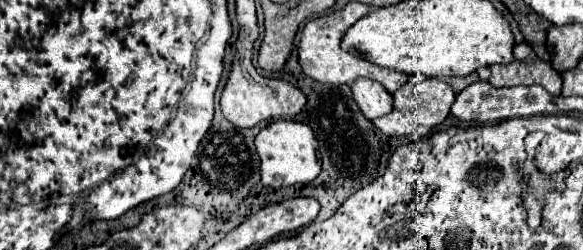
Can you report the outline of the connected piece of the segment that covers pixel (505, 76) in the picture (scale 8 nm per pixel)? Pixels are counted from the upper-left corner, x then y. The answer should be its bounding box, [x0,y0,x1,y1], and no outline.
[488,43,562,95]

